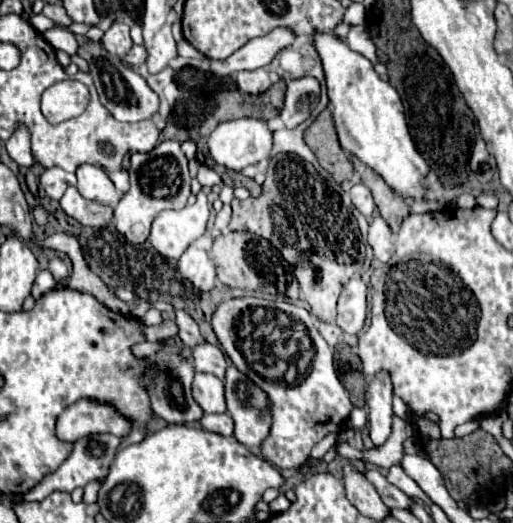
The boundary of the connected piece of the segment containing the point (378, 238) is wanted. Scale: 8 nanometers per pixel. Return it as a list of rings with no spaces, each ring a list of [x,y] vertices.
[[[375,217],[369,225],[369,245],[373,247],[375,257],[381,263],[387,263],[393,257],[395,245],[393,245],[393,231],[385,223],[385,219]]]

